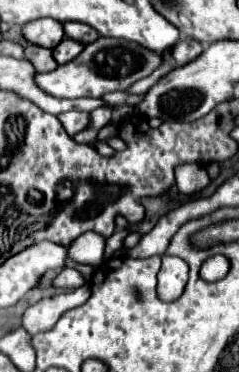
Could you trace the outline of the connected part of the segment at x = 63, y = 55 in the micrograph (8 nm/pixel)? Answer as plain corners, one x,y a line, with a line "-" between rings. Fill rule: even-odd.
65,37
65,39
53,49
53,57
55,57
55,61
57,61
59,65
63,65
63,63
73,61
81,51
83,51
83,43

